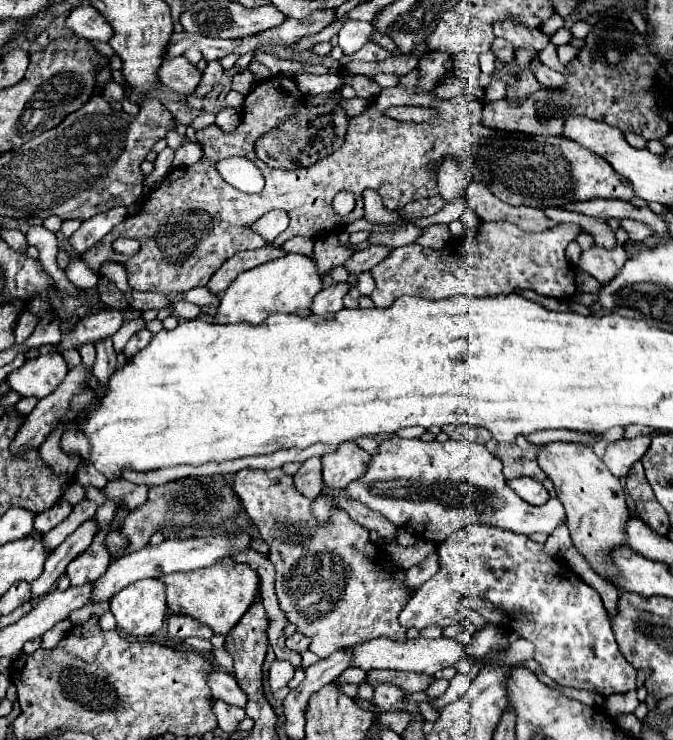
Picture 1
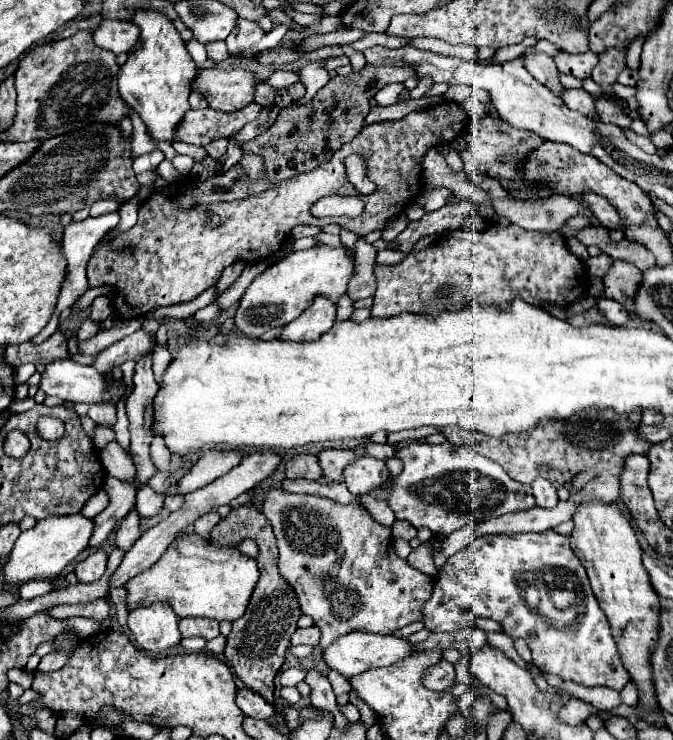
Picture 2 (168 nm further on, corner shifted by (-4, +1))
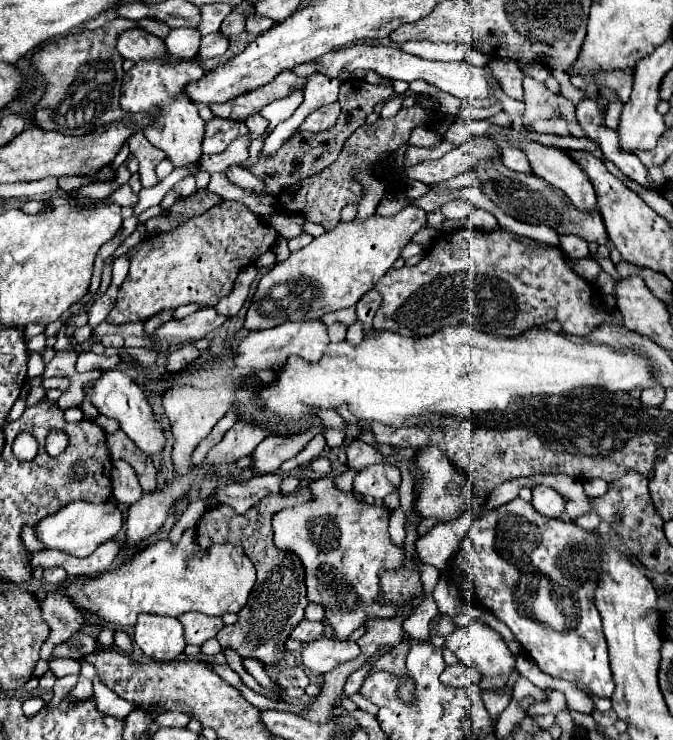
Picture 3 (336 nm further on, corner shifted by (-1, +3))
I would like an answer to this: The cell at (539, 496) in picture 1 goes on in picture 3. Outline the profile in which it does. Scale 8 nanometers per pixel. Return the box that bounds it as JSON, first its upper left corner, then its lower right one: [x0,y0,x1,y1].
[532,487,564,517]

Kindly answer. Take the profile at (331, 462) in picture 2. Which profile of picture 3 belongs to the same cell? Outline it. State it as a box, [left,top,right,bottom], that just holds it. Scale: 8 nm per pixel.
[348,439,382,469]

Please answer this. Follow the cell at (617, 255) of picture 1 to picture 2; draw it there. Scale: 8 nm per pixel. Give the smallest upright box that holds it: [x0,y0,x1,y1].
[603,261,641,311]

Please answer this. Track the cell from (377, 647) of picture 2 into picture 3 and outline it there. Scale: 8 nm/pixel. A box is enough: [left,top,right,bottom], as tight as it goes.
[302,639,360,673]

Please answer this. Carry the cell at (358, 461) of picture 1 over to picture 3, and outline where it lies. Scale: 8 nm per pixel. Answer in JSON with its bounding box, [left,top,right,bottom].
[354,463,400,499]

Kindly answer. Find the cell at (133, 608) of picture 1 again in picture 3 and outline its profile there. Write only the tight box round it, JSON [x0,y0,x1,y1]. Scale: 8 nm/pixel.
[134,615,186,661]

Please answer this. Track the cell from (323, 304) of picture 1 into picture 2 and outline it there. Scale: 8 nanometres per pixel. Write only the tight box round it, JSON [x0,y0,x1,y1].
[279,297,337,341]

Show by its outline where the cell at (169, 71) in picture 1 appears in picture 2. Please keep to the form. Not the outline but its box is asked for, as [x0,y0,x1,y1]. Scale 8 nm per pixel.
[191,69,257,111]

